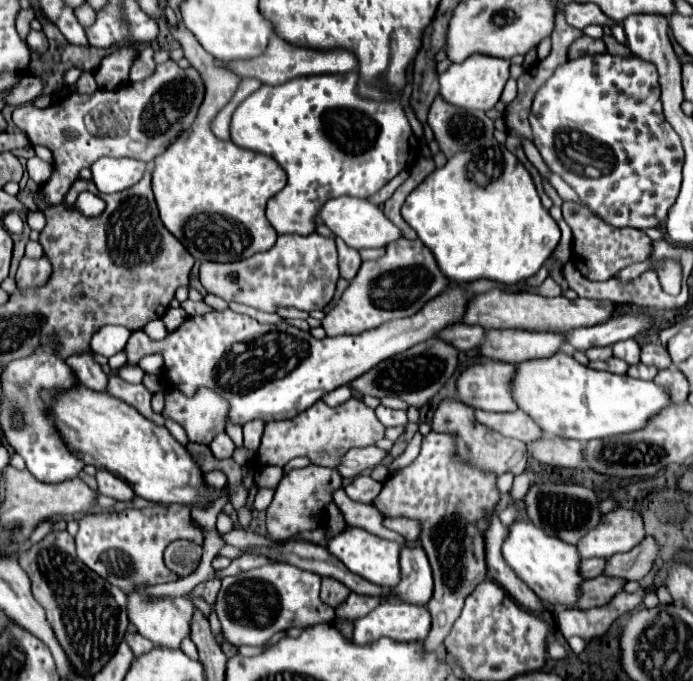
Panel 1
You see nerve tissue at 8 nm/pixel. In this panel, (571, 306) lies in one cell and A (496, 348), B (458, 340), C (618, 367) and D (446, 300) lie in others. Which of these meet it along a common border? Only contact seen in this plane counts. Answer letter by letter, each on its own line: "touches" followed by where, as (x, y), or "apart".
A: touches (526, 329)
B: touches (473, 324)
C: apart
D: touches (465, 307)

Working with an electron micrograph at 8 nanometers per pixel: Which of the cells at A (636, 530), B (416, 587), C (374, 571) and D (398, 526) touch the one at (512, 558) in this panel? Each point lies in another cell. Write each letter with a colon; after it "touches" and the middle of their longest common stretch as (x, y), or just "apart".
A: touches (576, 552)
B: apart
C: apart
D: apart

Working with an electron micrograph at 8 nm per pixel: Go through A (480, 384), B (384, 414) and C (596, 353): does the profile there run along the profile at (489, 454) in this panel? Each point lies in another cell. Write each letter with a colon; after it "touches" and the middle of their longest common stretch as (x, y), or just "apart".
A: touches (465, 403)
B: apart
C: apart

